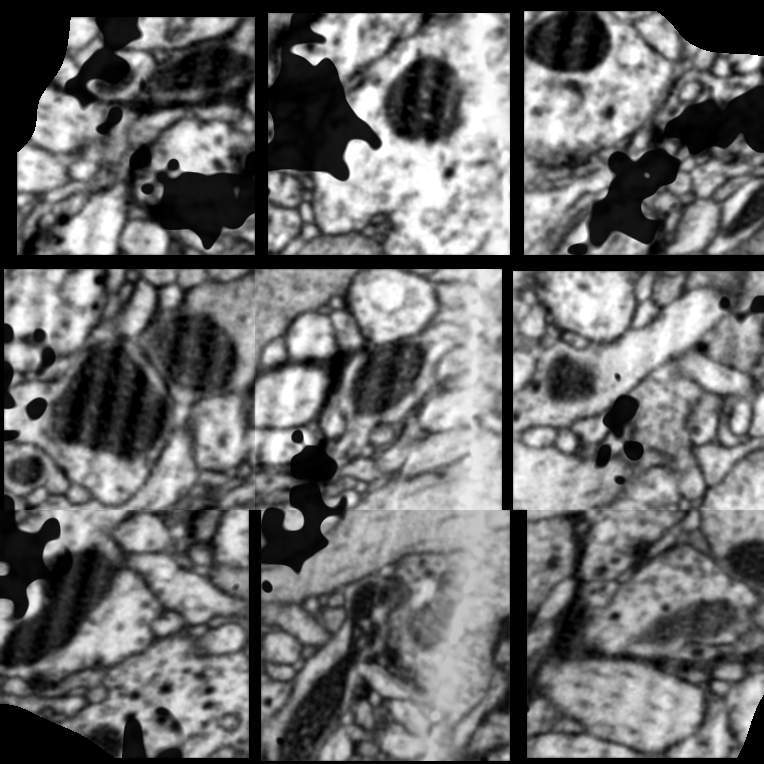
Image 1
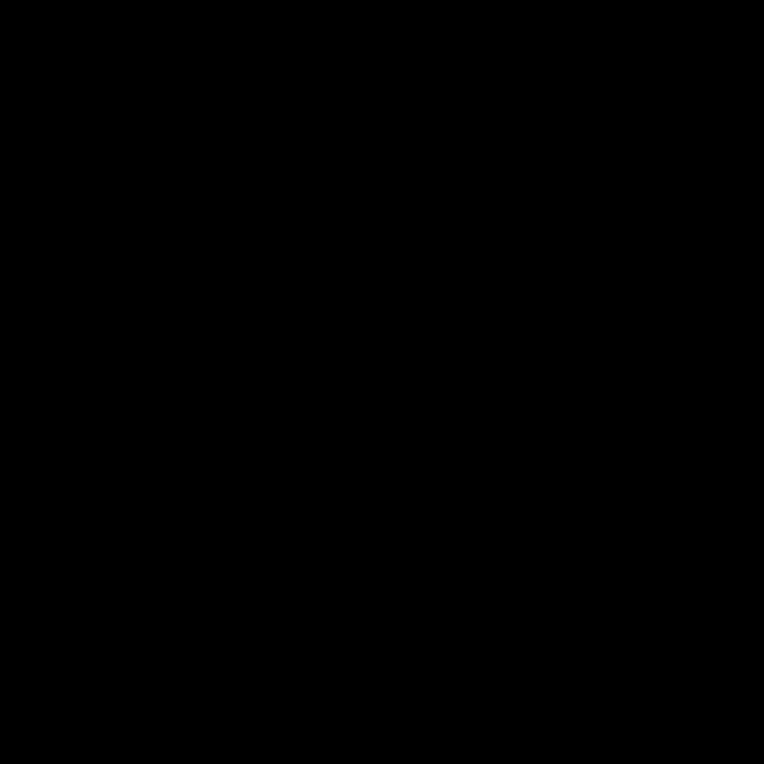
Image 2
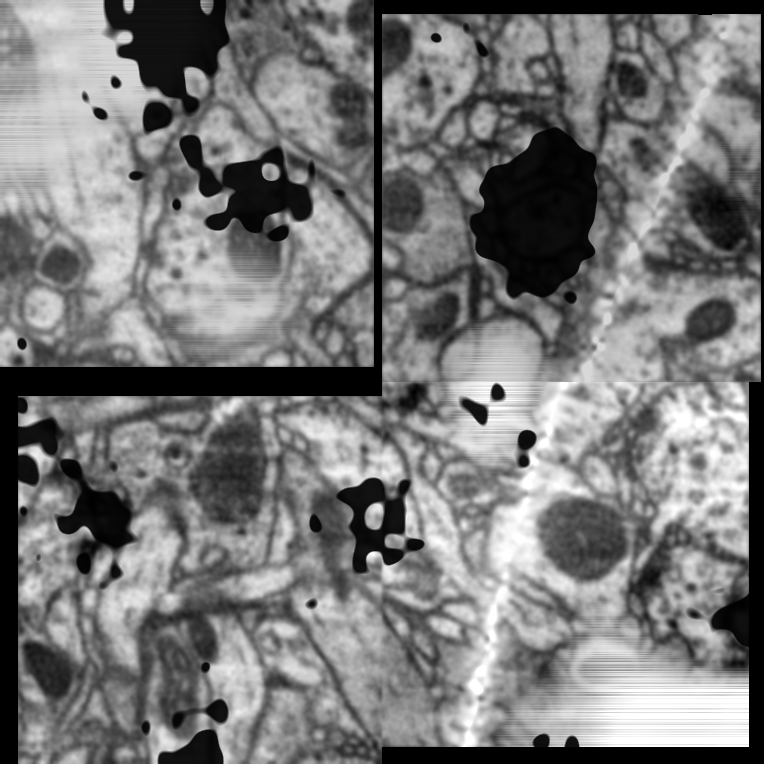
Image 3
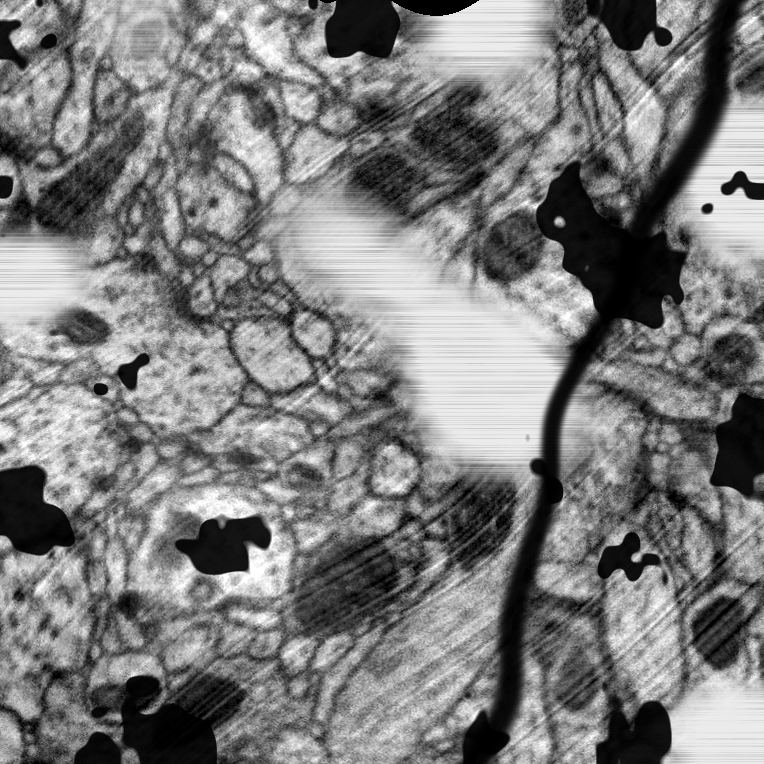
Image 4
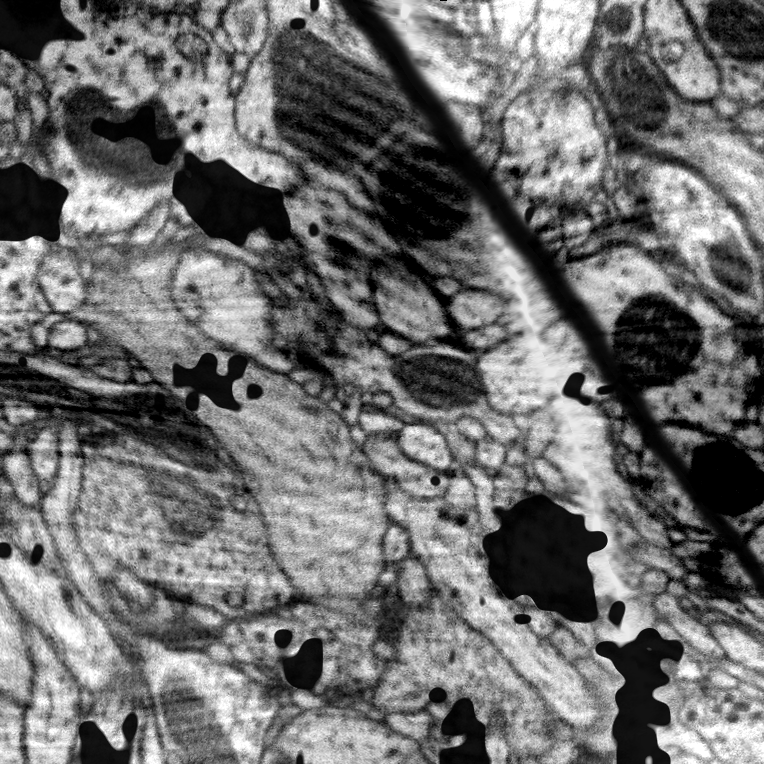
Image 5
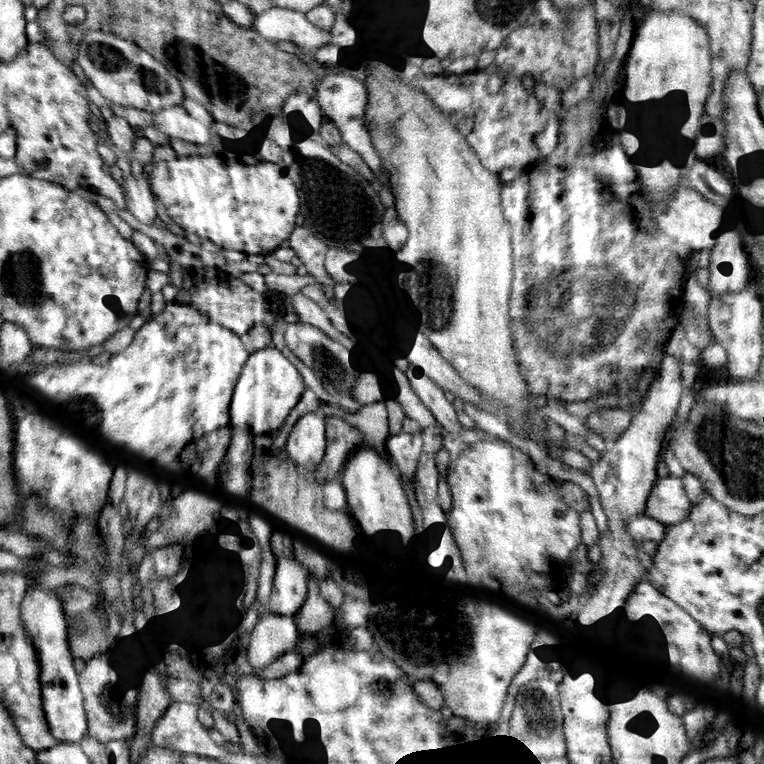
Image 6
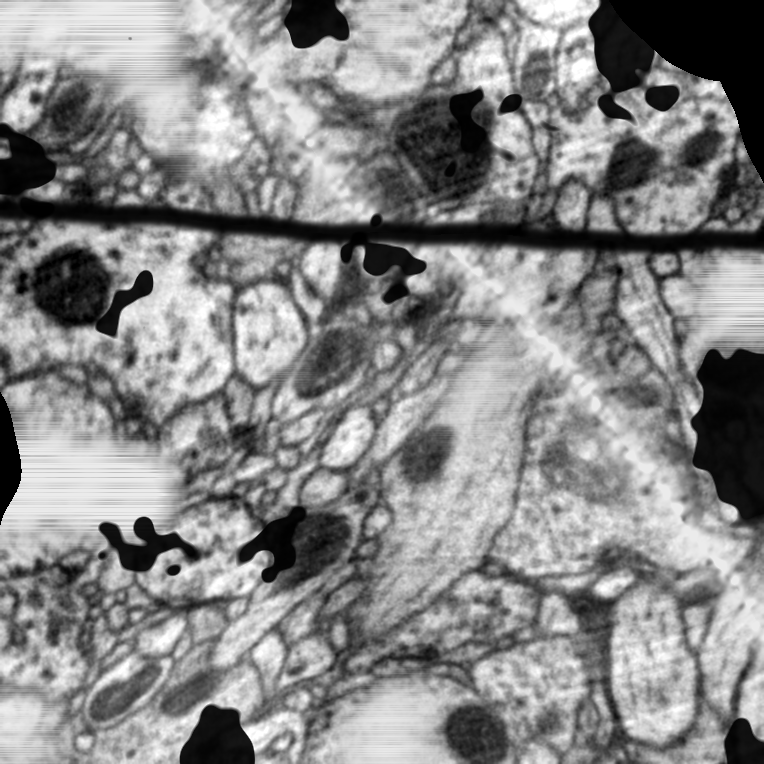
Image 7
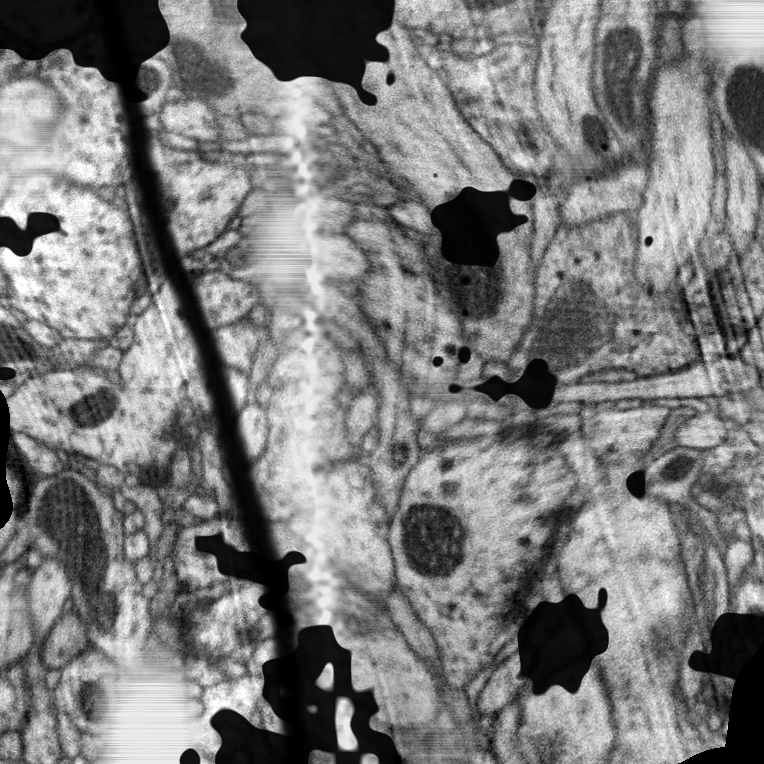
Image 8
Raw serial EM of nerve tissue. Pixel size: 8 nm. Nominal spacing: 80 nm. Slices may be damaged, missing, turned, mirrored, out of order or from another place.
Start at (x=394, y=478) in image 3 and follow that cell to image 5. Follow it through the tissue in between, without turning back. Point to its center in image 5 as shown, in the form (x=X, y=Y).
(x=423, y=443)

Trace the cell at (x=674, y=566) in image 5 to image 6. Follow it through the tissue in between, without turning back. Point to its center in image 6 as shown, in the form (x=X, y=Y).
(x=141, y=205)

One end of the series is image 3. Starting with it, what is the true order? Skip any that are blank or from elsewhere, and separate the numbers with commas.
3, 8, 4, 6, 7, 1, 5

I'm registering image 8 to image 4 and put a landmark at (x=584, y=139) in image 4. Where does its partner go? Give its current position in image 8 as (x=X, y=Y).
(x=487, y=642)

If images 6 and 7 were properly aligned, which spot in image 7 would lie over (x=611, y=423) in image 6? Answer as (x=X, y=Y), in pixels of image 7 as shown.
(x=632, y=365)

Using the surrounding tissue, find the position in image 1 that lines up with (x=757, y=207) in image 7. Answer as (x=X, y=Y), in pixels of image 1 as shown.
(x=75, y=717)

